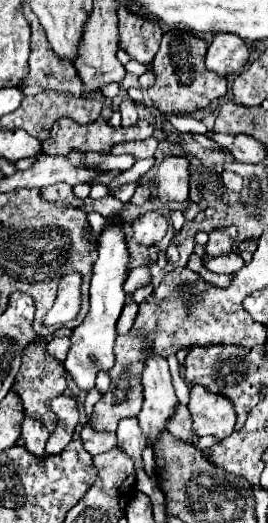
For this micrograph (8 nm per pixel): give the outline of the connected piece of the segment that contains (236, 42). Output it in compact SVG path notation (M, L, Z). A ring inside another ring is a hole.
M217 34L207 50L205 64L211 72L219 76L229 76L239 70L249 60L249 50L245 46L245 40L235 34Z

